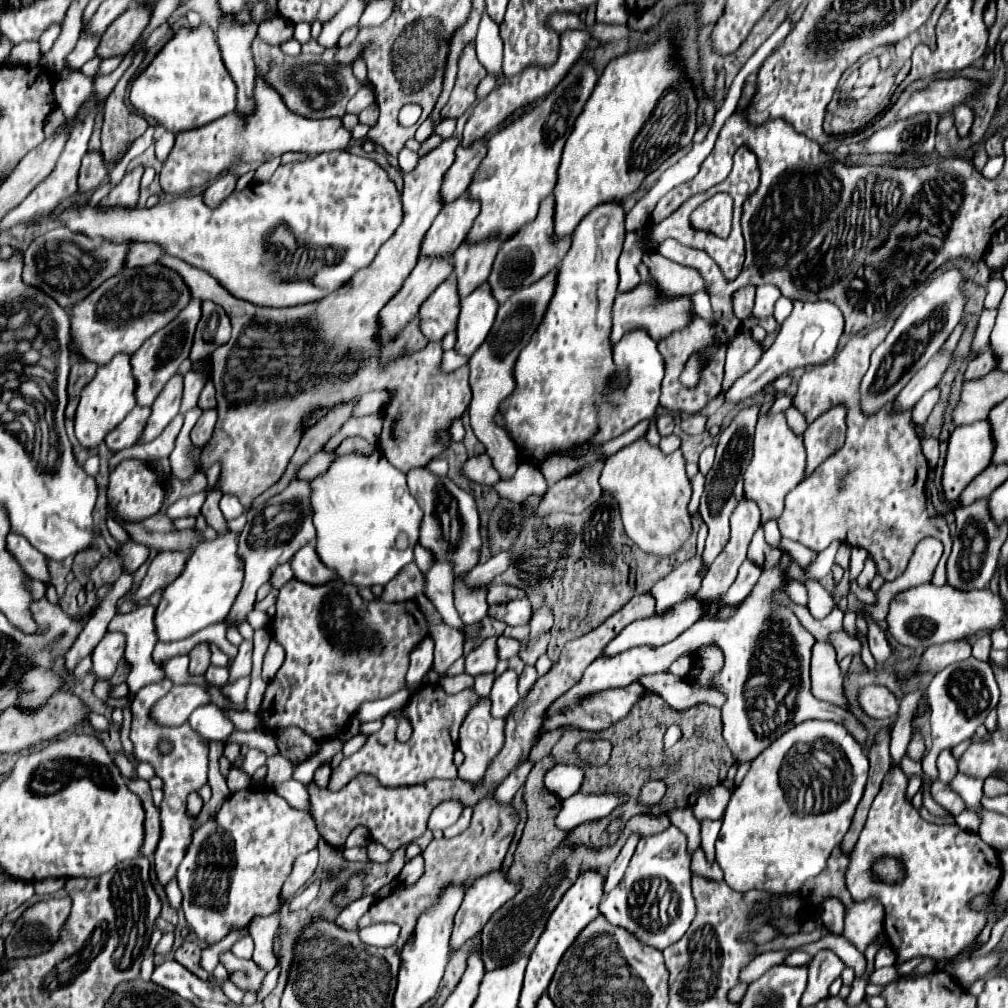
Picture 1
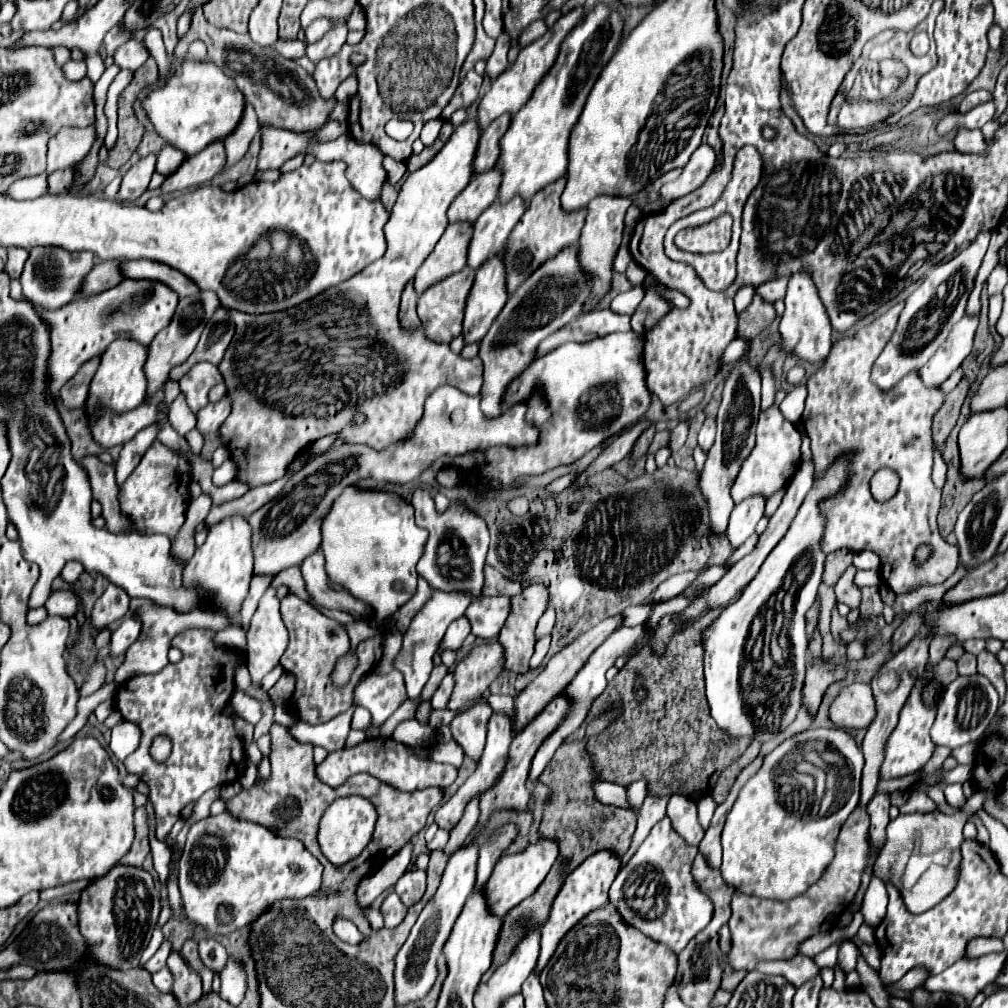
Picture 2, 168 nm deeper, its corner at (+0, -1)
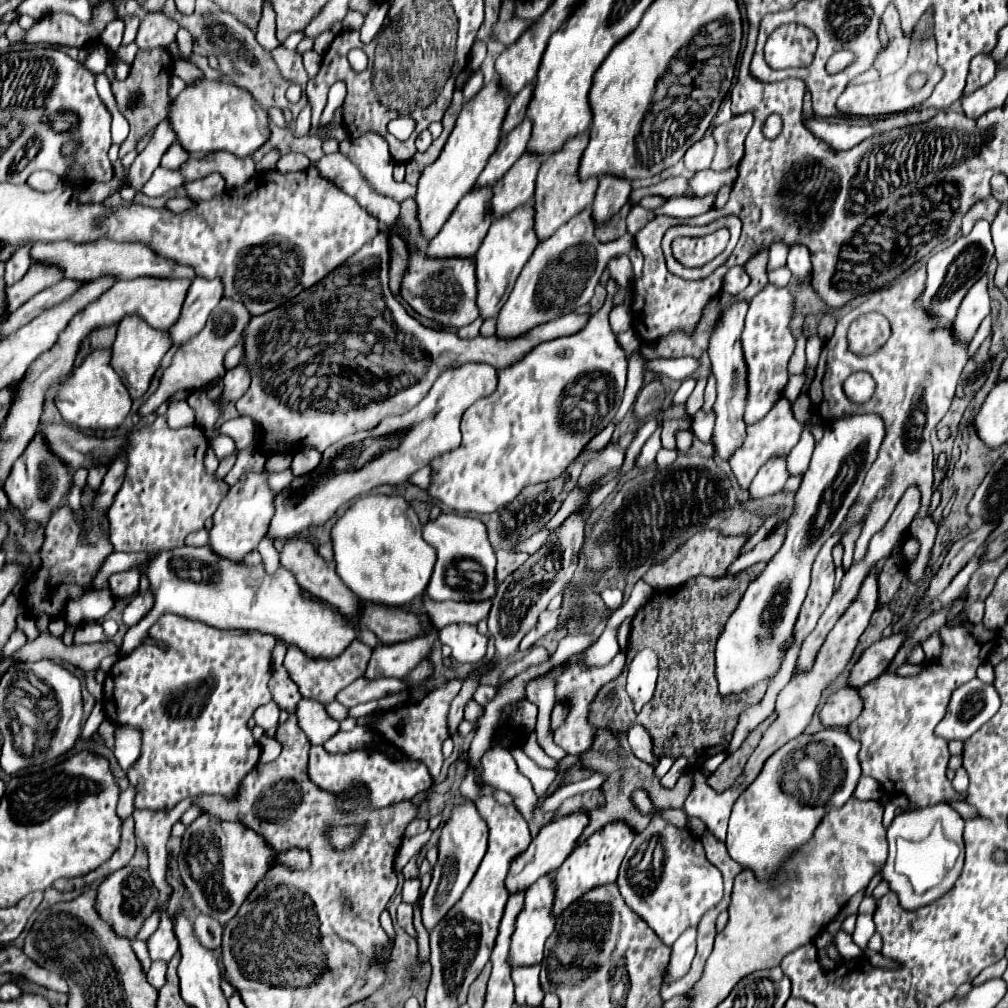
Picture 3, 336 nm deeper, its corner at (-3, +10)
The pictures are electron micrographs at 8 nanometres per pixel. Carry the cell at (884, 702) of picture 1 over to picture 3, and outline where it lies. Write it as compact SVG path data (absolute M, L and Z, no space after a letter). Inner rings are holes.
M843 686L827 698L819 716L823 726L847 728L847 724L851 724L861 710L863 710L863 700L859 690L853 686Z

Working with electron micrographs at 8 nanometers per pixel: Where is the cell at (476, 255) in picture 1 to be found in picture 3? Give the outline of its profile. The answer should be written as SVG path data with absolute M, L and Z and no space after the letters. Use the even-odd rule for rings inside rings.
M527 152L493 186L491 212L493 212L495 220L507 216L509 212L513 212L519 206L525 206L533 198L535 178L537 178L541 162L543 160L539 156Z

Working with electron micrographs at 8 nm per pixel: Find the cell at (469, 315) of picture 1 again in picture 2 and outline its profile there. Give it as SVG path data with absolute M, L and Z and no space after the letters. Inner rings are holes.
M498 253L496 257L482 263L476 273L474 285L470 289L466 301L466 315L464 315L464 341L476 343L486 333L496 315L502 311L508 299L506 291L506 271L504 271L504 255Z

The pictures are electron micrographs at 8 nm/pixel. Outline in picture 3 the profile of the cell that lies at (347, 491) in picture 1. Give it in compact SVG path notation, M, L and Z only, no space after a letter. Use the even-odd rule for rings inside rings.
M363 496L331 530L337 572L361 600L405 606L423 594L435 564L435 550L421 536L421 522L403 496Z

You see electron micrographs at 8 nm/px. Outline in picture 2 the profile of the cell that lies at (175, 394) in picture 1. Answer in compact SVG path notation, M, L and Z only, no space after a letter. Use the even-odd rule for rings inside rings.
M148 427L144 431L136 433L128 443L124 443L124 447L120 451L120 459L116 463L116 483L118 483L118 487L122 487L122 483L128 479L128 475L136 469L144 451L152 445L154 439L156 439L156 427Z

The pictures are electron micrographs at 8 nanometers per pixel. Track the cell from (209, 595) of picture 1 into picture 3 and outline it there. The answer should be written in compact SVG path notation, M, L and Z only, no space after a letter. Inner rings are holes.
M245 474L235 486L231 486L227 498L219 504L213 516L213 528L209 530L209 548L227 556L227 560L243 562L249 552L259 546L259 540L267 534L269 520L273 518L273 496L263 474Z

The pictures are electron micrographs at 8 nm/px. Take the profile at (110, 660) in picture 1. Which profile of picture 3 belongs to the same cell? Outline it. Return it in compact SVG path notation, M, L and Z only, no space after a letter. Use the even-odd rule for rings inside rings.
M151 590L137 592L123 612L123 624L135 626L151 608L153 608L153 592Z

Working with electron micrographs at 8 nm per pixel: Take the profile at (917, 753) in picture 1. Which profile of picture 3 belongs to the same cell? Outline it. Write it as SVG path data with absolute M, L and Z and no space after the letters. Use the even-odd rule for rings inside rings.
M965 622L963 626L957 628L947 628L943 626L939 630L941 640L945 644L941 656L925 666L925 670L917 676L897 676L897 674L881 674L875 682L869 682L867 686L861 688L861 698L863 698L863 712L861 716L849 724L849 734L861 742L859 750L859 762L863 776L871 776L881 782L883 792L887 794L907 794L911 798L911 804L915 808L939 804L939 802L967 802L967 792L957 792L951 782L947 780L947 762L949 762L949 750L947 742L943 738L937 738L933 734L935 724L945 716L947 702L951 692L975 678L975 670L979 664L987 660L991 650L995 648L997 634L989 632L983 628L983 624L971 624Z

